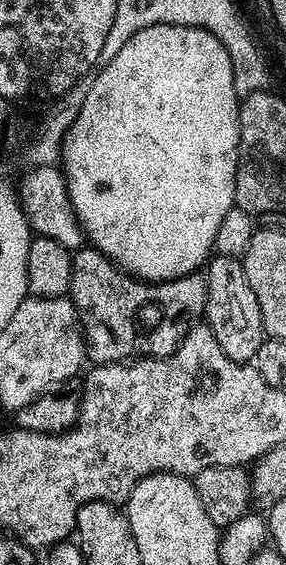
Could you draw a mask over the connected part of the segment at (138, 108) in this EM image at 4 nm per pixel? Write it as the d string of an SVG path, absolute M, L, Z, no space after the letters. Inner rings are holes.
M153 25L144 27L144 31L136 31L136 35L132 35L132 39L124 43L124 47L120 47L120 52L93 74L88 99L84 99L84 107L80 107L80 115L76 115L72 127L66 132L66 138L62 140L60 165L66 174L70 202L74 208L74 214L78 217L85 240L93 248L100 250L109 261L114 262L123 273L136 277L139 281L151 283L171 281L189 273L199 272L215 252L214 240L220 222L223 221L224 215L228 215L230 209L235 208L239 104L240 98L234 86L232 59L224 43L220 43L216 35L212 35L206 29L187 25Z

